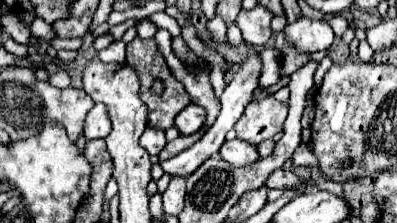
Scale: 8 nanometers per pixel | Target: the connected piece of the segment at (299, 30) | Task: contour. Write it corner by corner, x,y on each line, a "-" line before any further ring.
300,16
296,22
288,24
284,28
284,36
286,36
286,42
300,54
328,50
334,40
334,32
328,22
310,20
306,16

